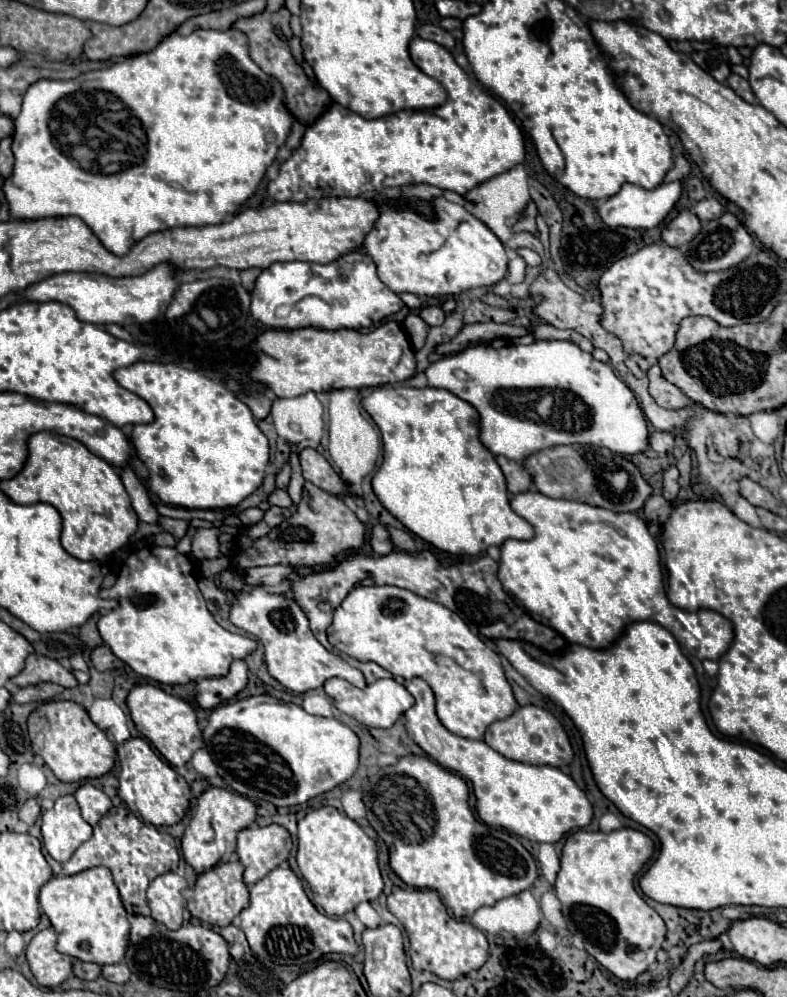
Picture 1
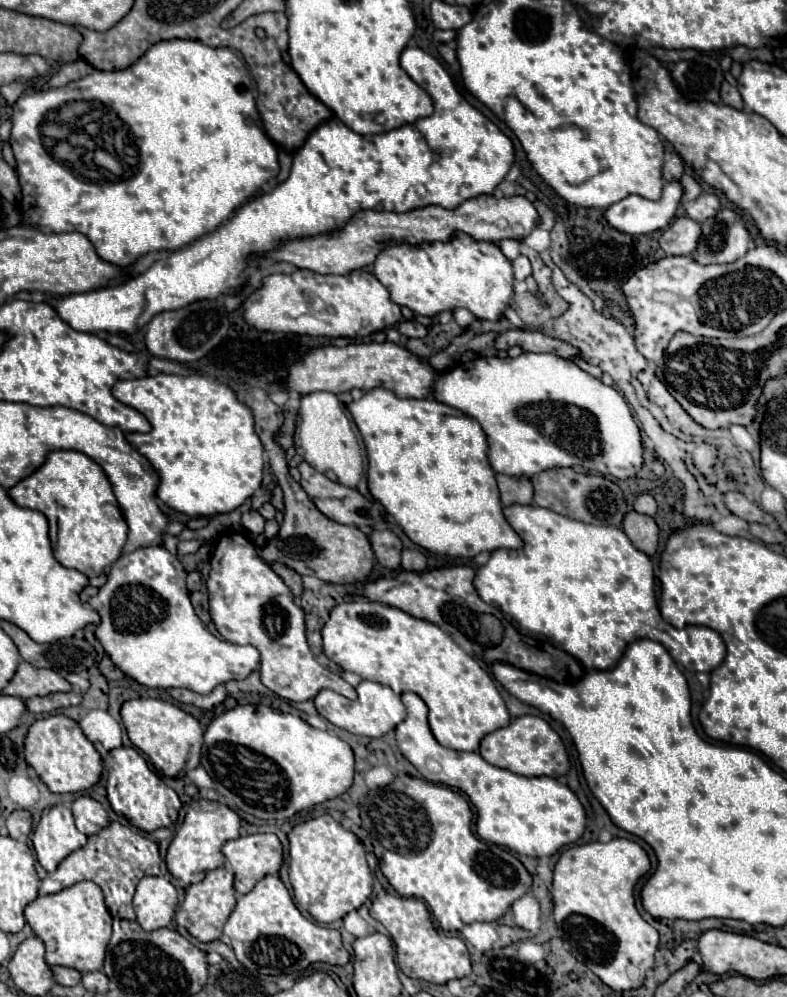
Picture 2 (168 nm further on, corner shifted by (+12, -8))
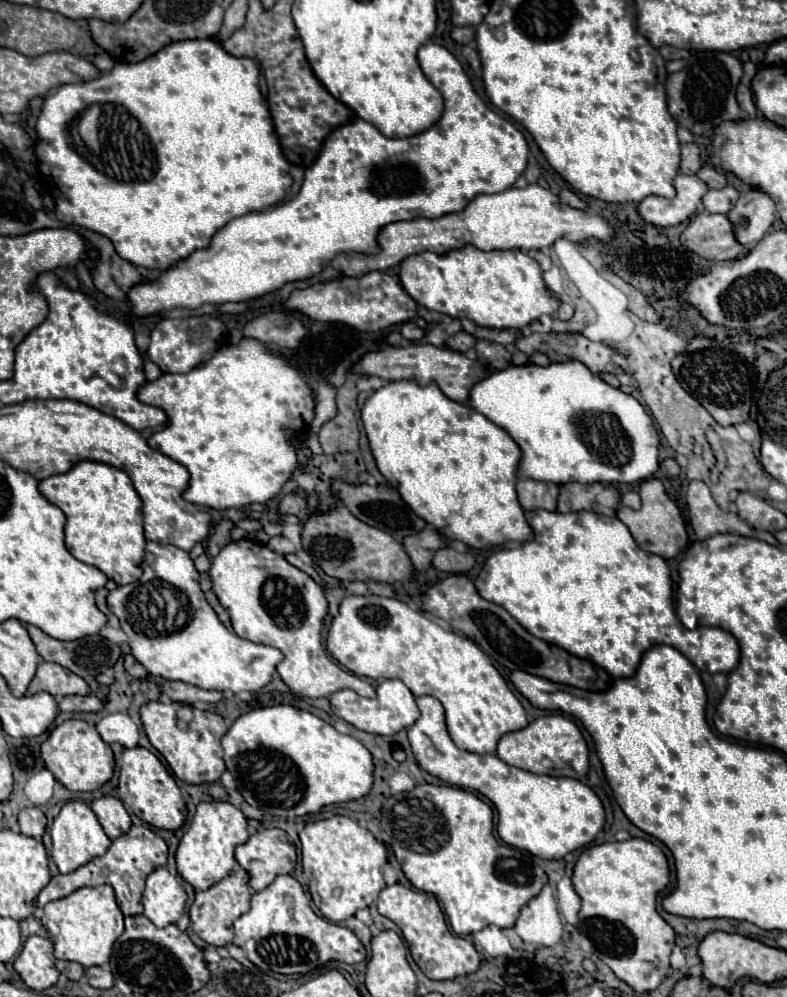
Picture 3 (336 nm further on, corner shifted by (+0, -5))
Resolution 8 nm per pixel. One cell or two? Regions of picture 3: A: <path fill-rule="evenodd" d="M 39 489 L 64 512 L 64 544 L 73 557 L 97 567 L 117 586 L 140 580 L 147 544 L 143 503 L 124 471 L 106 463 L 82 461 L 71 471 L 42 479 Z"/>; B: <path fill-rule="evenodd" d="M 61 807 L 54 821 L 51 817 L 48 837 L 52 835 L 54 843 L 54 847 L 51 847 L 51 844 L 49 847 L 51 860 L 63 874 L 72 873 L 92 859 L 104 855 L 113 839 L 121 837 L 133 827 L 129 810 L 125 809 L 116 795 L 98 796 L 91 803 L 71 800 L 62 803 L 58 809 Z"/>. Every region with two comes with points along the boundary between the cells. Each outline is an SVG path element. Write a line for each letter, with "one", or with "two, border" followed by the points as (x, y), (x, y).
A: one
B: two, border (89, 803), (88, 805), (101, 828), (111, 840)

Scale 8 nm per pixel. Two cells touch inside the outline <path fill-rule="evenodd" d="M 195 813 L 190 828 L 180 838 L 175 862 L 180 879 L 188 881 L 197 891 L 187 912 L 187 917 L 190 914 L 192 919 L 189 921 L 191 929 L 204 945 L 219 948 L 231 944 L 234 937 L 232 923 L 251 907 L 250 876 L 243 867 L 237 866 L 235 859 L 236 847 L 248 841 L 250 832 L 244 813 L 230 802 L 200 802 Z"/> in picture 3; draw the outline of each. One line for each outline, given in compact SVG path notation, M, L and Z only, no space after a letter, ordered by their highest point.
M221 800L200 802L195 813L190 828L180 838L177 851L175 851L175 862L181 880L188 881L196 891L205 891L222 881L235 869L237 866L236 847L248 841L250 832L244 813L230 802Z
M236 866L227 877L205 889L197 890L195 898L191 904L187 917L190 914L189 924L192 926L195 935L203 940L204 945L210 945L219 948L231 944L234 937L233 925L235 919L243 915L251 907L251 897L253 891L249 887L250 876L243 867Z

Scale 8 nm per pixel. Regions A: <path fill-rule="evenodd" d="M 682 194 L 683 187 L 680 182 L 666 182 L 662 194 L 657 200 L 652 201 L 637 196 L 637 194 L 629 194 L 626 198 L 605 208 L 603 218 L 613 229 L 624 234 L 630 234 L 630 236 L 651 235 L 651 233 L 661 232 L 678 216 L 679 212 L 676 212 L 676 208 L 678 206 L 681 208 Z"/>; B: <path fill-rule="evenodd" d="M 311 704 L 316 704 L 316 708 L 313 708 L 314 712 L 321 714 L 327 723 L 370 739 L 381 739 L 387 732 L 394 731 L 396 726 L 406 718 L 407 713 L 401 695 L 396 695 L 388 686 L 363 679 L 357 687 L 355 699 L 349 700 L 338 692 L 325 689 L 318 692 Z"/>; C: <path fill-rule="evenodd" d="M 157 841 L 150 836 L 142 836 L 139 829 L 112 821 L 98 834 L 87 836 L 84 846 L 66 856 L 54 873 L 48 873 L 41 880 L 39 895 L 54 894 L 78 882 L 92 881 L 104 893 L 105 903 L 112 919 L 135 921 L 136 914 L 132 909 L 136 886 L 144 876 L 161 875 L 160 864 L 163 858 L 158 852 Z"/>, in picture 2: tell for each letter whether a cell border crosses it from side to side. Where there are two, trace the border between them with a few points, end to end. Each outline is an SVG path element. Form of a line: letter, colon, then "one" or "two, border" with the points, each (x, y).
A: one
B: one
C: one

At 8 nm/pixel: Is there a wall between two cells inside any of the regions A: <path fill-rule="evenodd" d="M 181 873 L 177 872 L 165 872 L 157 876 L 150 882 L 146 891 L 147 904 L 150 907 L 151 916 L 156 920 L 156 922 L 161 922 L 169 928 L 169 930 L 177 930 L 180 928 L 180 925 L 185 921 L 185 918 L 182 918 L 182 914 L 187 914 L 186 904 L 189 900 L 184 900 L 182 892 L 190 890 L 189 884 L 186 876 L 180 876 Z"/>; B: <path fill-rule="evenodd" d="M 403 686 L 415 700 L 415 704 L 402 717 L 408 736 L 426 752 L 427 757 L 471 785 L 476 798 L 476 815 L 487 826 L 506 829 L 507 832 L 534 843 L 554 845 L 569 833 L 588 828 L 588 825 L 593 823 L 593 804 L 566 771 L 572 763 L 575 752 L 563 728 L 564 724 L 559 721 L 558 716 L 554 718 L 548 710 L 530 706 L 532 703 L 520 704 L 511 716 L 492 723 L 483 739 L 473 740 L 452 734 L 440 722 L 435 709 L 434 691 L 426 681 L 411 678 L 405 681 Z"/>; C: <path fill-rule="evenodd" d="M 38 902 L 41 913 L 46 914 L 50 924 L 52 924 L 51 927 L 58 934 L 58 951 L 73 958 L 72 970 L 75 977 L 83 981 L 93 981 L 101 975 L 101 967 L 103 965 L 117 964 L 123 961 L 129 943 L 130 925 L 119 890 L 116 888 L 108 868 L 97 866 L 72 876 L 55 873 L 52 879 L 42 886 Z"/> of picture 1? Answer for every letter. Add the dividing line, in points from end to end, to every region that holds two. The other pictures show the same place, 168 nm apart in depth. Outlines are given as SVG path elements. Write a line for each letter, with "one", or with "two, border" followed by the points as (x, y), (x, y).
A: one
B: two, border (482, 739), (510, 759), (525, 763), (547, 764), (565, 770)
C: two, border (73, 959), (75, 957), (84, 961), (91, 961), (97, 963), (100, 967)

